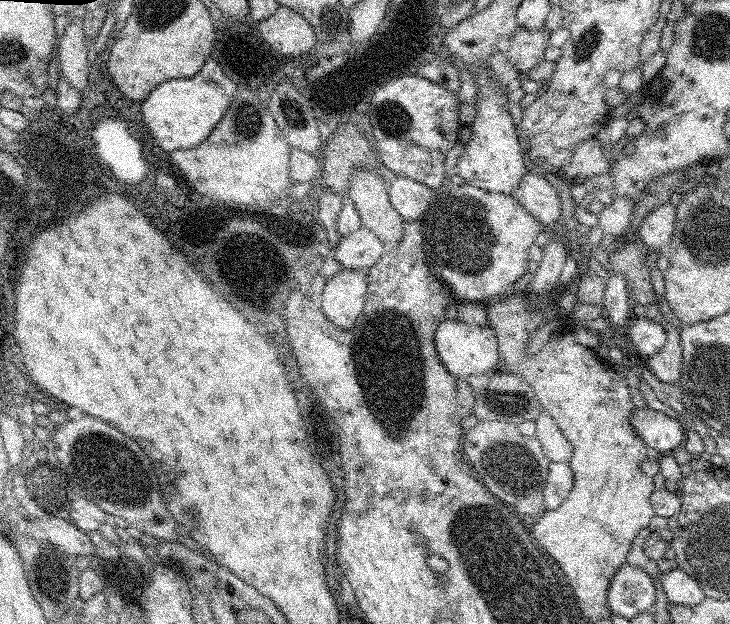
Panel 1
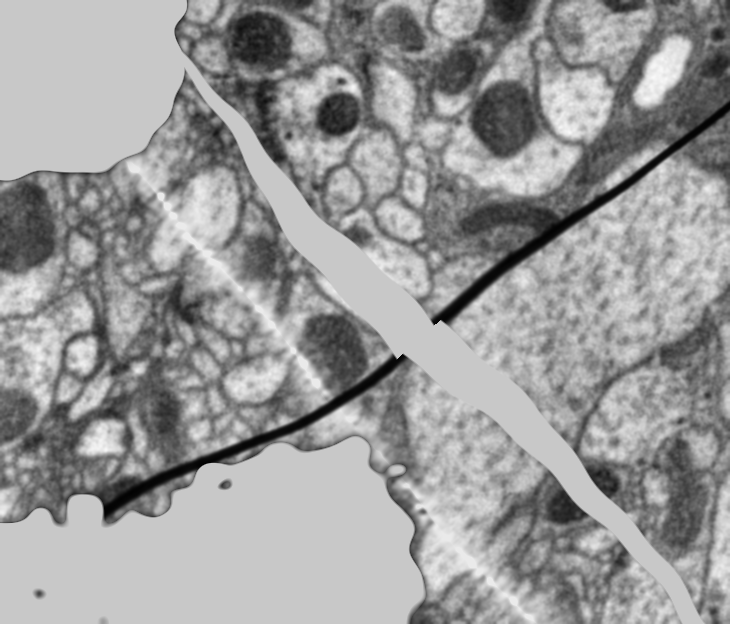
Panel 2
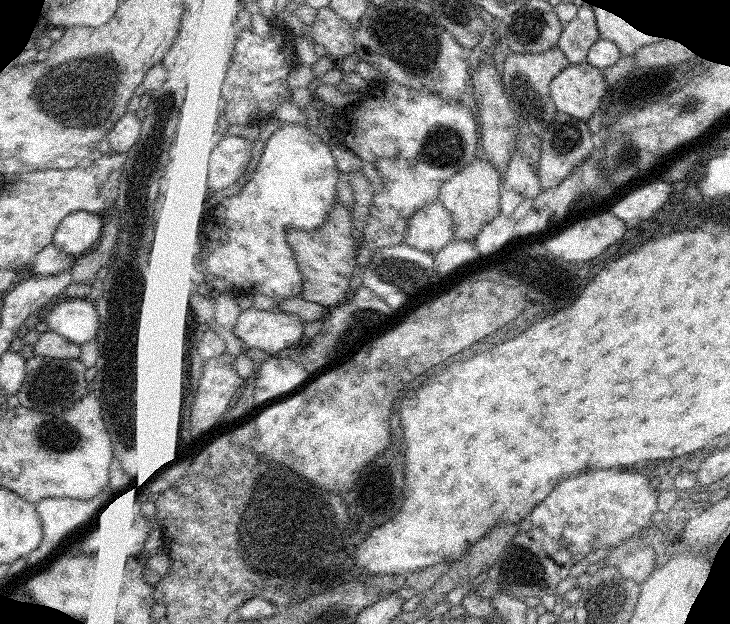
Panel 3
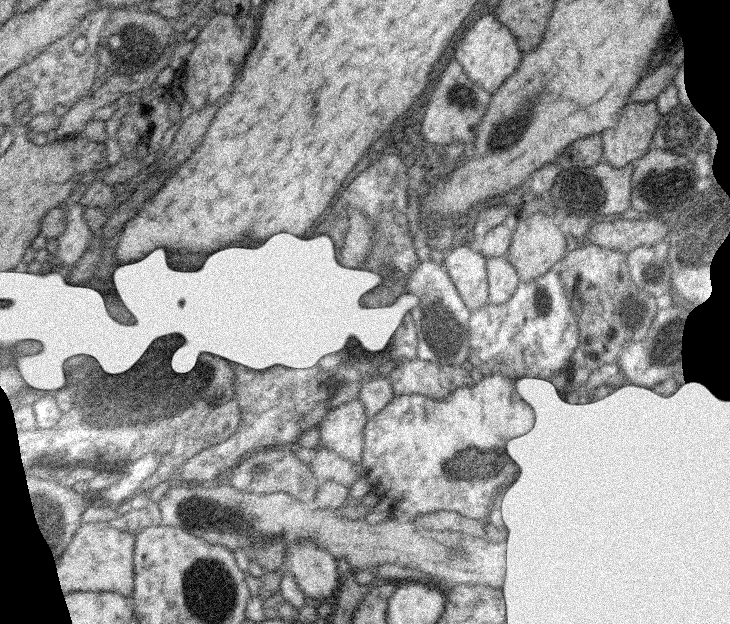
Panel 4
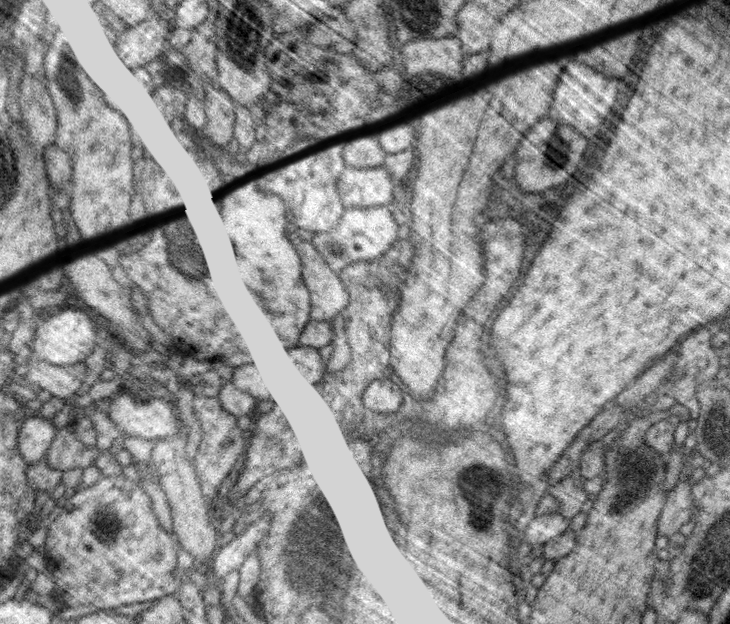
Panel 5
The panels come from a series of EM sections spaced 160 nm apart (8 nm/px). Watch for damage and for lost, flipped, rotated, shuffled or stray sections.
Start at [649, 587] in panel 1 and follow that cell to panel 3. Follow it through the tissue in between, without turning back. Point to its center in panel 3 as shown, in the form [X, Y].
[5, 526]

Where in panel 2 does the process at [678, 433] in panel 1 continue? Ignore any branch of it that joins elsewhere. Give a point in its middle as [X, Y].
[104, 437]

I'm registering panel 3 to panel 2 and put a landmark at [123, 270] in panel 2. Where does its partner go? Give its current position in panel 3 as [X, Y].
[153, 167]

